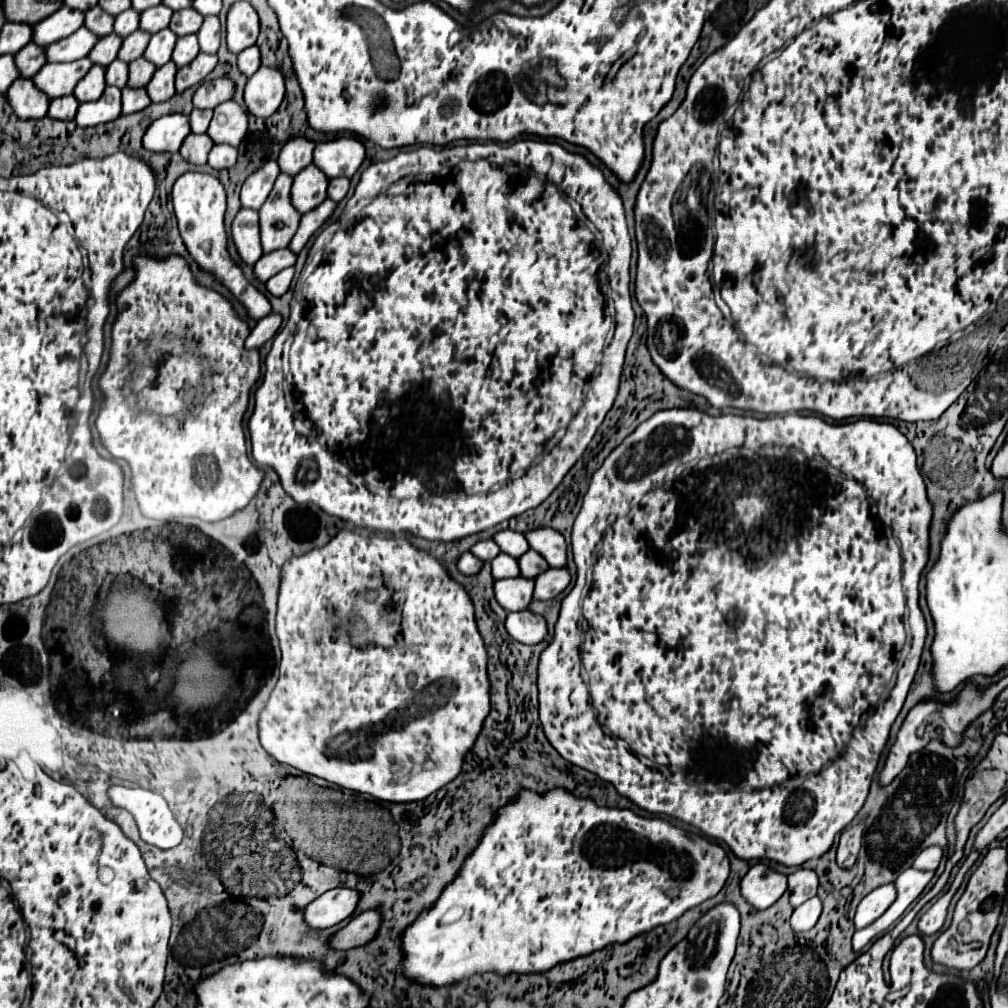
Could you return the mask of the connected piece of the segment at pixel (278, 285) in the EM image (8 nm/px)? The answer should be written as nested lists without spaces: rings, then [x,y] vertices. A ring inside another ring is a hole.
[[[286,267],[286,269],[282,269],[280,273],[276,273],[270,281],[266,281],[266,289],[268,289],[274,297],[280,297],[280,295],[284,295],[284,293],[288,291],[292,277],[294,277],[294,267]]]

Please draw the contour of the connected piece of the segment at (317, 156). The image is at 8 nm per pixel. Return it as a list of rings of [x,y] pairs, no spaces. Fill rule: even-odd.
[[[342,135],[340,139],[318,143],[314,149],[314,165],[328,177],[352,177],[364,161],[364,145],[356,137]]]

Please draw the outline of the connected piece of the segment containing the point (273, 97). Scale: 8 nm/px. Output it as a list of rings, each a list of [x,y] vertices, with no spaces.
[[[260,67],[244,87],[244,103],[254,117],[270,117],[284,99],[284,77],[278,69]]]

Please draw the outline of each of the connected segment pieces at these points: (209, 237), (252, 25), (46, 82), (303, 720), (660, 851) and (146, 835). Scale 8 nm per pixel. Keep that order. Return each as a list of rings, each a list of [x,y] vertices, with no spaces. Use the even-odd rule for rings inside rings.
[[[184,173],[176,179],[172,187],[172,203],[174,213],[178,219],[178,229],[182,235],[182,241],[192,255],[192,259],[198,263],[198,267],[206,273],[210,273],[216,281],[220,281],[246,309],[248,317],[262,319],[270,313],[268,299],[250,283],[244,279],[240,267],[234,265],[226,251],[226,231],[224,231],[224,211],[226,211],[226,193],[222,183],[208,175],[208,173]]]
[[[238,1],[226,15],[226,45],[230,53],[240,53],[256,43],[260,25],[258,15],[246,1]]]
[[[88,57],[72,63],[46,63],[34,77],[34,85],[50,99],[72,95],[76,83],[88,73],[92,63]]]
[[[344,529],[340,531],[326,547],[312,549],[310,553],[302,557],[292,557],[284,569],[282,569],[282,583],[280,583],[280,595],[278,595],[278,615],[276,615],[276,633],[280,639],[280,649],[282,649],[282,661],[280,661],[280,679],[270,695],[268,705],[264,707],[260,715],[260,743],[262,747],[274,755],[280,763],[292,765],[300,769],[302,773],[322,777],[334,785],[358,791],[358,793],[368,793],[376,799],[382,801],[392,801],[392,803],[410,803],[410,801],[420,801],[428,797],[430,793],[438,791],[444,787],[456,773],[460,773],[460,765],[464,759],[464,753],[474,745],[476,735],[482,729],[482,723],[490,711],[490,681],[486,679],[486,649],[484,641],[476,629],[474,621],[474,607],[464,591],[456,581],[452,581],[446,573],[446,569],[432,557],[428,557],[422,551],[416,551],[408,543],[402,543],[402,539],[384,539],[384,537],[366,537],[358,531]],[[384,586],[390,593],[394,593],[390,607],[400,613],[400,637],[404,639],[404,647],[386,647],[376,645],[373,642],[356,645],[352,635],[334,637],[334,619],[338,619],[343,624],[354,606],[354,598],[366,601],[376,601],[378,597],[377,587]]]
[[[562,787],[550,789],[546,793],[536,793],[532,789],[518,789],[518,793],[512,801],[508,801],[506,805],[496,809],[494,821],[490,825],[486,825],[486,829],[482,831],[482,837],[478,841],[478,847],[466,855],[454,881],[448,883],[442,889],[440,897],[432,903],[432,907],[420,911],[420,915],[414,919],[414,923],[410,923],[410,927],[402,933],[402,937],[400,937],[402,977],[412,981],[418,987],[452,987],[452,985],[462,983],[464,979],[468,979],[472,975],[480,975],[480,973],[496,973],[500,977],[530,975],[530,973],[542,975],[560,963],[574,961],[578,957],[590,955],[590,953],[610,947],[614,943],[626,943],[632,937],[648,933],[650,929],[654,929],[658,925],[672,923],[674,919],[684,915],[688,909],[704,903],[706,899],[712,899],[724,887],[724,883],[728,879],[728,871],[730,871],[730,863],[728,863],[726,851],[718,843],[714,843],[706,837],[700,837],[700,835],[696,835],[696,839],[692,839],[684,829],[680,829],[664,819],[638,817],[630,809],[598,807],[594,803],[594,799],[578,799],[568,789],[562,789]]]
[[[110,785],[108,787],[108,797],[112,801],[112,805],[120,807],[120,809],[126,809],[134,819],[136,819],[136,825],[140,829],[140,837],[142,841],[150,843],[150,845],[156,845],[160,849],[170,849],[170,847],[176,847],[180,841],[182,841],[182,827],[178,825],[178,821],[172,817],[170,809],[168,809],[168,803],[164,801],[162,795],[154,793],[154,791],[148,791],[148,789],[142,789],[142,787],[126,787],[126,785]]]

